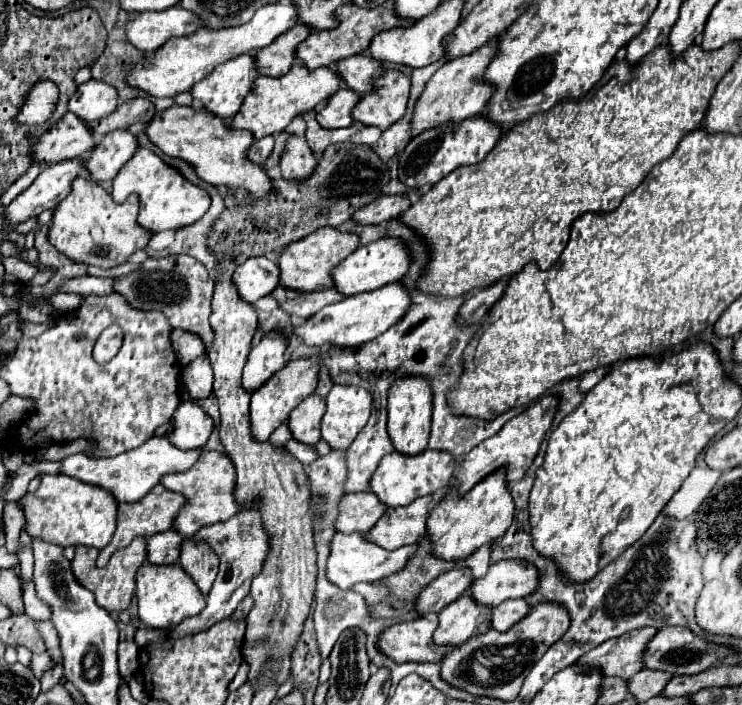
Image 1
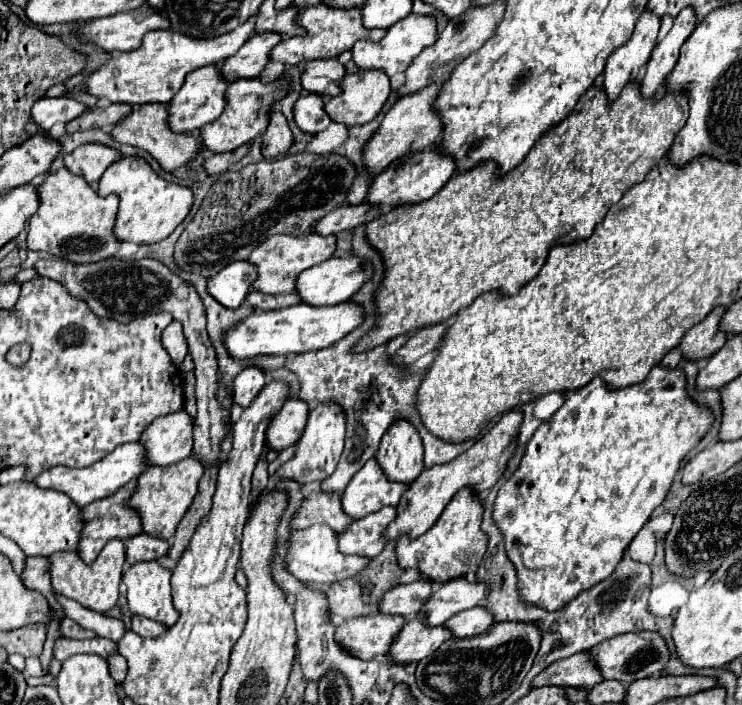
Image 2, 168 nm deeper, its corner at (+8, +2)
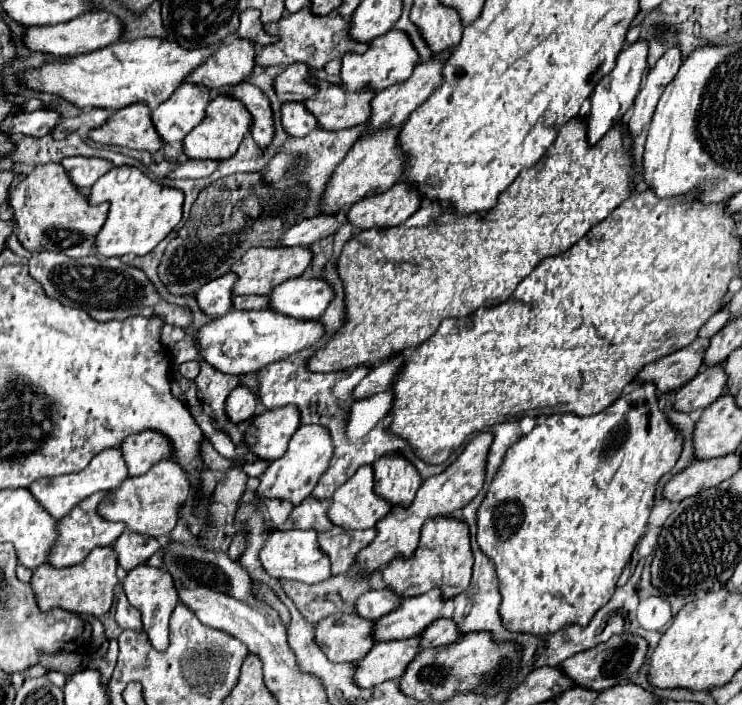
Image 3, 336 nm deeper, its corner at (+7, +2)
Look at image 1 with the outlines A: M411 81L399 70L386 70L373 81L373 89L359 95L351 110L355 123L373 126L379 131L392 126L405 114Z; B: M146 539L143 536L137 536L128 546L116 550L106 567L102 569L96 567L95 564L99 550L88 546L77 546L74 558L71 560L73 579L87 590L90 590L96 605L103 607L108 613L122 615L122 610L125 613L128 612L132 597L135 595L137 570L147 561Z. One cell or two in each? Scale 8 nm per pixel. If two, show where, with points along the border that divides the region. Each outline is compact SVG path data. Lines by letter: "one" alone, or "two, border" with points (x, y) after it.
A: one
B: one

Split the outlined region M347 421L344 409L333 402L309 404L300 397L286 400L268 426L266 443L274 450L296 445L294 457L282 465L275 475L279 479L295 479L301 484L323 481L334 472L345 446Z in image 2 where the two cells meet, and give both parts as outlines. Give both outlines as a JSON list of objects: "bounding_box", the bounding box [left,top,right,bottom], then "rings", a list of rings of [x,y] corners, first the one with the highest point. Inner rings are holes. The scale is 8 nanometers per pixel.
[{"bounding_box":[266,397,312,450],"rings":[[[300,397],[286,400],[268,426],[266,443],[274,450],[284,450],[296,445],[308,424],[312,404],[304,403]]]},{"bounding_box":[275,402,347,484],"rings":[[[325,402],[312,405],[308,424],[305,425],[304,433],[301,433],[300,440],[296,443],[294,457],[285,462],[275,475],[279,479],[295,479],[301,484],[327,479],[338,465],[345,446],[346,430],[347,421],[340,404]]]}]

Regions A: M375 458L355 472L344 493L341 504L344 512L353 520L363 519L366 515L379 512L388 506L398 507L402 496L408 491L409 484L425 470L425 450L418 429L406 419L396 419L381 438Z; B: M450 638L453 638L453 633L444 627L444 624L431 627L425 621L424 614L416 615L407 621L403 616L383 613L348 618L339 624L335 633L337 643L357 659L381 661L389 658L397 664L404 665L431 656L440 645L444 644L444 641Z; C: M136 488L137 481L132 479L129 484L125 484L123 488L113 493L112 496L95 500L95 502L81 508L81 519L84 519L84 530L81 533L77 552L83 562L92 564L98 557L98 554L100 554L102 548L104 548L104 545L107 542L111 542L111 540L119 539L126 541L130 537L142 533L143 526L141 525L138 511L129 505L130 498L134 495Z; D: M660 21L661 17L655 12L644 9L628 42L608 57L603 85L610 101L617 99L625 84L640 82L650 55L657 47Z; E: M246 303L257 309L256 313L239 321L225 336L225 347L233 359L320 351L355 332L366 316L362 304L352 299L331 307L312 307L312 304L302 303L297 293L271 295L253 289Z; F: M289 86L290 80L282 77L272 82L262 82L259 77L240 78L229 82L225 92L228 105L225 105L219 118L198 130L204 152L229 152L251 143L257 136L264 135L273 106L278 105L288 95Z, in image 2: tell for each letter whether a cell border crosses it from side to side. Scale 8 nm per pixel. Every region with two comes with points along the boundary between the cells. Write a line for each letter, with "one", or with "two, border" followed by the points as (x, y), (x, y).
A: two, border (375, 457), (376, 462), (389, 479), (408, 484)
B: two, border (405, 621), (387, 651), (388, 657)
C: one
D: one
E: two, border (301, 303), (279, 309), (257, 310)
F: one

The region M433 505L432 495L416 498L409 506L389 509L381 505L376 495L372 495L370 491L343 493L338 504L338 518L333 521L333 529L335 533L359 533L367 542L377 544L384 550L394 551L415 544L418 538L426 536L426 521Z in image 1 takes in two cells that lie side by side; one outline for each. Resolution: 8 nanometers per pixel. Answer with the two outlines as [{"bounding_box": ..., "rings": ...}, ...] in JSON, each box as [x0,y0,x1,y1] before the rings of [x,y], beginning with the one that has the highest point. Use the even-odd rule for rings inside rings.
[{"bounding_box":[333,491,389,535],"rings":[[[370,491],[343,493],[333,529],[335,533],[363,535],[371,530],[385,510],[389,508],[381,505],[376,495],[372,495]]]},{"bounding_box":[363,495,433,551],"rings":[[[429,495],[416,498],[409,506],[385,510],[371,530],[363,534],[364,540],[389,551],[415,544],[418,538],[426,536],[426,521],[428,521],[428,515],[431,513],[433,505],[432,495]]]}]

